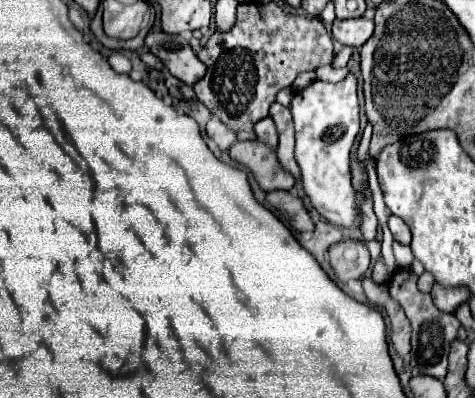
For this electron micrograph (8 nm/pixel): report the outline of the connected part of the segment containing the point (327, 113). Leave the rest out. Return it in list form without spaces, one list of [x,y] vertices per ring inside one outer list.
[[[348,73],[340,83],[314,81],[306,89],[294,93],[290,103],[296,131],[296,163],[302,171],[304,193],[312,207],[330,223],[350,227],[358,219],[358,199],[350,183],[350,147],[360,131],[356,77]]]

